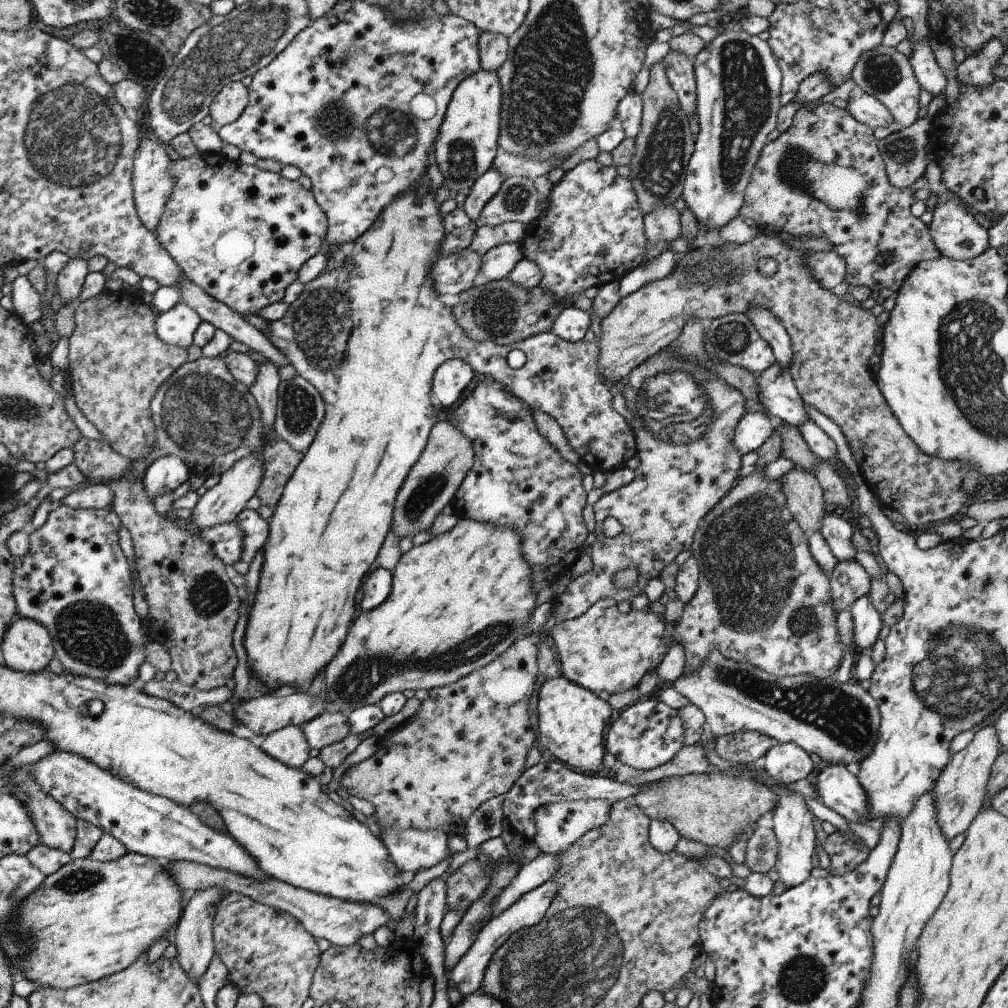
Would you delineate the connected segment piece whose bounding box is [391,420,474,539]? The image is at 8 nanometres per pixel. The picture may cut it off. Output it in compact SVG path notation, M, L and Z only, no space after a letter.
M448 420L435 423L430 430L422 456L410 468L410 472L396 496L391 528L398 539L404 538L404 536L414 537L423 531L428 532L436 514L440 514L442 508L446 508L446 504L451 503L455 498L460 484L472 466L474 466L472 440L466 438L458 430L458 426L454 428Z

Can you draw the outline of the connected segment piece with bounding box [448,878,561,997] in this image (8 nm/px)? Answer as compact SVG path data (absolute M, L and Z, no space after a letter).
M553 878L536 889L528 892L522 896L517 902L514 902L510 908L504 910L502 914L491 918L487 921L483 928L474 937L472 946L468 948L468 952L458 960L458 963L448 974L450 982L455 984L462 996L466 997L472 993L476 993L482 987L482 980L484 979L484 972L488 968L492 954L520 928L531 928L532 926L539 926L545 919L546 910L556 895L560 894L561 886Z

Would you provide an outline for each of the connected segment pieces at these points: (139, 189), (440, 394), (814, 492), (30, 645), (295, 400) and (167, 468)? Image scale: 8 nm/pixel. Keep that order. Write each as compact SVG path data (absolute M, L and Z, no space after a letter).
M145 136L139 144L138 159L133 167L133 188L134 198L138 198L138 216L150 230L156 232L156 228L161 225L161 220L165 216L166 205L170 200L170 194L173 193L176 180L170 176L170 158L166 152L166 146L154 138Z
M451 359L438 366L434 374L432 390L442 406L450 408L460 400L472 378L474 378L473 370L466 362Z
M796 465L792 472L780 478L780 482L786 506L802 531L807 535L819 532L827 512L823 489L815 475Z
M16 616L1 646L5 666L24 673L42 672L56 654L53 638L42 623Z
M296 375L292 380L284 380L278 386L278 403L274 429L276 434L288 442L294 451L304 454L314 442L326 414L326 406L320 392L306 378Z
M168 454L168 456L156 458L148 466L143 477L144 490L150 498L154 499L166 492L173 492L184 482L189 482L191 475L186 462L180 456Z

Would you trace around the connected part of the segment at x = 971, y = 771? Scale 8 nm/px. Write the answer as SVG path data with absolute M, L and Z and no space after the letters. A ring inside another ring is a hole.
M995 724L982 726L974 734L969 746L951 757L931 789L934 806L936 806L936 820L944 838L948 841L966 832L984 806L986 784L988 784L992 766L1001 754L1000 742L998 742L994 726Z

